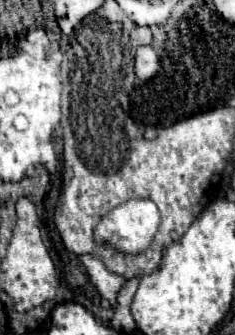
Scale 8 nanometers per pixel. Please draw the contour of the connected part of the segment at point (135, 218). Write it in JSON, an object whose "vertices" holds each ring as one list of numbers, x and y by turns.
{"vertices":[[129,199,117,205,115,209,111,209,105,217,101,217,101,221,97,223,93,231,93,239,99,245,111,245,115,241,111,247,121,249,119,251,121,255,139,255,151,245,159,229,159,223,161,223,161,215,159,215,157,205,151,199]]}

